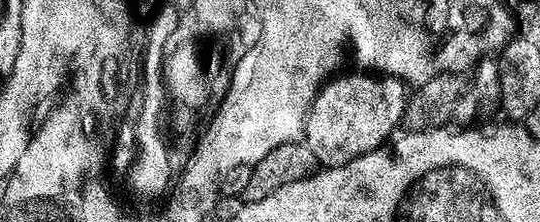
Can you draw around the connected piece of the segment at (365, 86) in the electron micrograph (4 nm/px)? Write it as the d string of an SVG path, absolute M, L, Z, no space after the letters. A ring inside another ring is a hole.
M362 74L366 75L342 75L323 82L306 114L304 142L323 168L342 167L364 153L379 150L405 120L407 84L396 74Z

